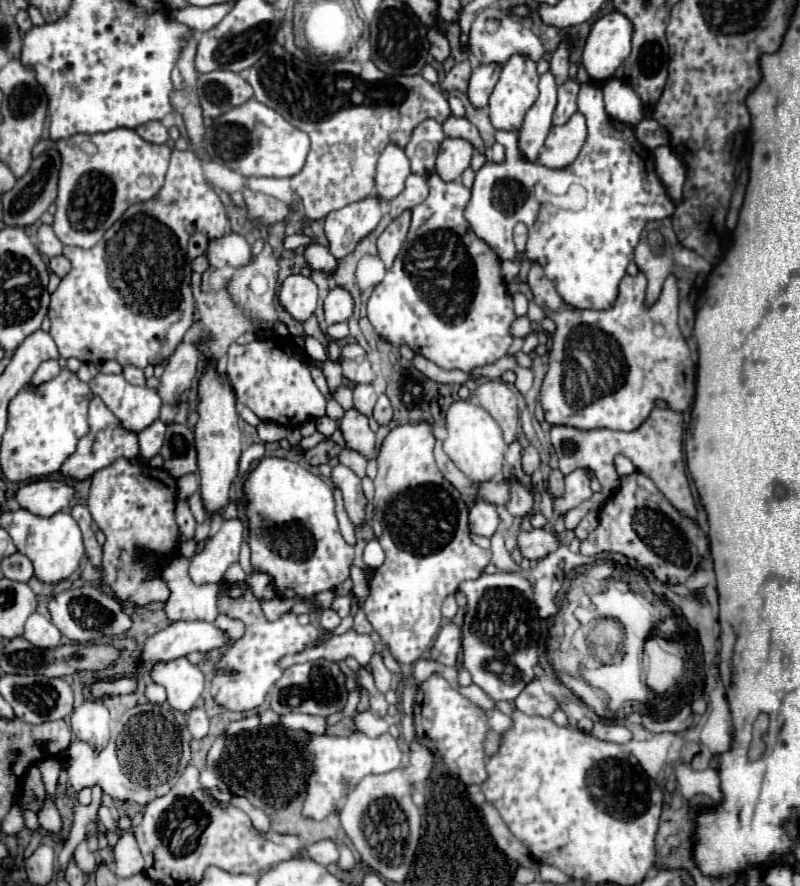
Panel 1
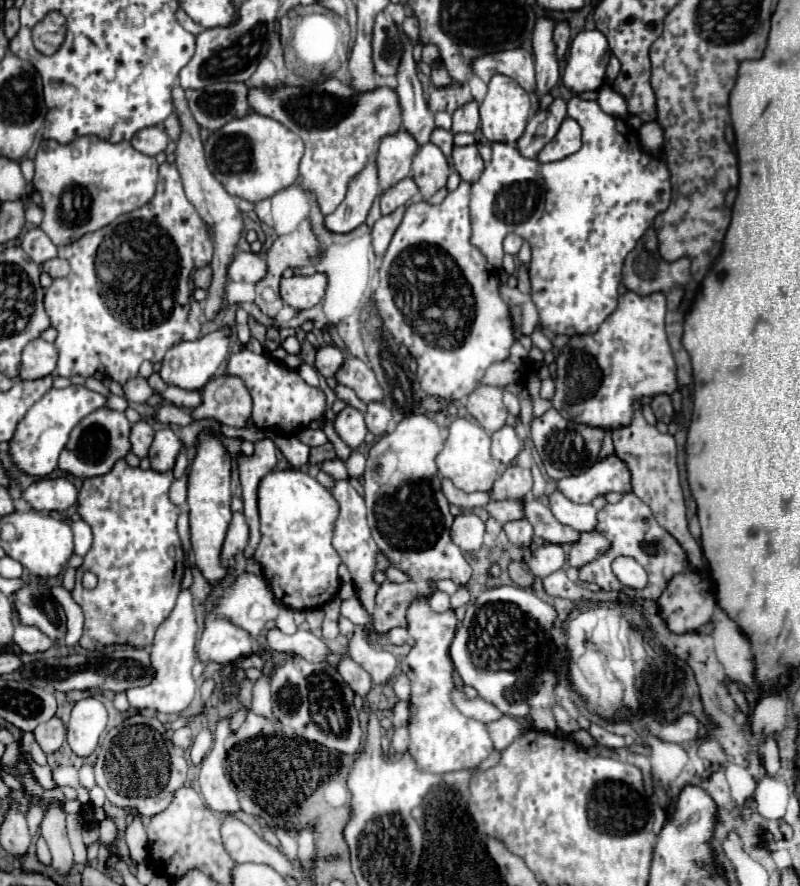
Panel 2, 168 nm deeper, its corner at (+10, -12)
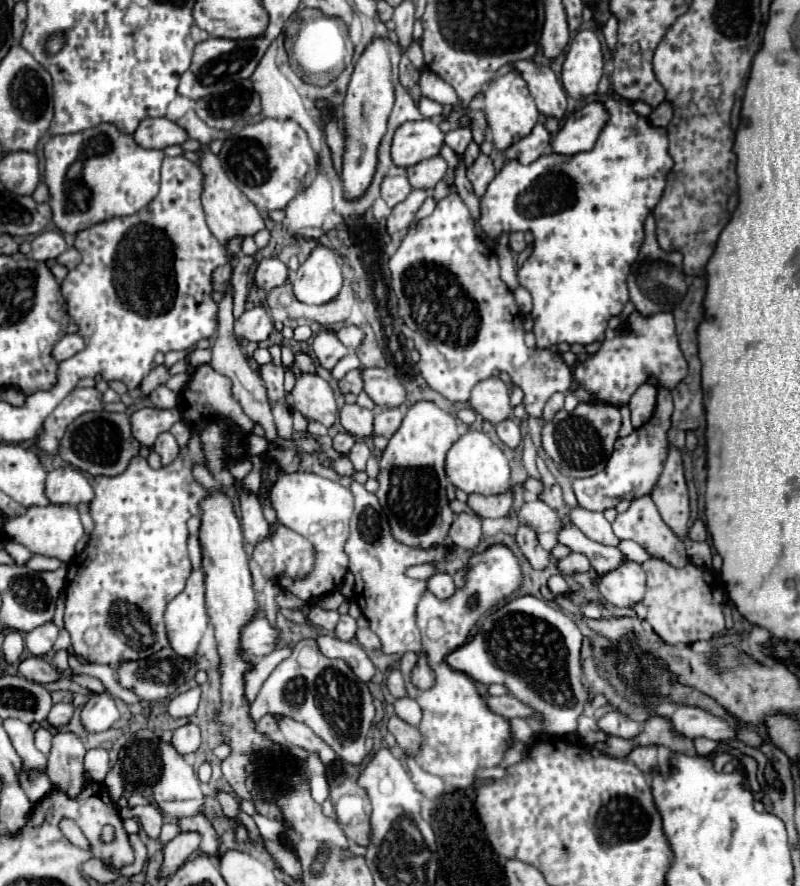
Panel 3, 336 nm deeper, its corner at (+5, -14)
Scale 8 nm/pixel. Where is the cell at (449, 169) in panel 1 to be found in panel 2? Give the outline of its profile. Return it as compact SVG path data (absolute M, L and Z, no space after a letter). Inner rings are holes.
M424 144L414 156L412 170L414 170L414 182L420 188L420 194L424 198L430 198L440 188L446 186L450 164L438 146Z

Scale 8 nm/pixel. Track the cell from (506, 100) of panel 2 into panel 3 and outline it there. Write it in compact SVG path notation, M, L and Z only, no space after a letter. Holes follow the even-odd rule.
M517 70L489 82L483 96L485 96L485 116L487 116L487 122L489 122L489 130L491 130L495 148L507 150L511 144L525 138L533 130L533 126L537 124L539 110L533 102L529 88L527 88L527 82L523 80L523 76L519 76Z

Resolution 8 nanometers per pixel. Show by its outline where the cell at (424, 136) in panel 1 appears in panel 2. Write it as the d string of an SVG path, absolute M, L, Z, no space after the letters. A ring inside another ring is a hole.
M404 40L404 56L398 68L398 98L402 104L402 126L408 134L414 136L418 146L424 146L430 140L434 126L434 114L430 112L422 82L418 80L416 64L412 60L412 44Z

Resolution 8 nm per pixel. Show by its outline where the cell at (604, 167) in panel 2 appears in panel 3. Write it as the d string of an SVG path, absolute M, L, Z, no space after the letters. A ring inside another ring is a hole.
M607 98L605 108L609 110L609 122L599 134L593 150L573 156L551 152L527 166L511 160L493 178L481 198L479 226L489 234L489 238L497 238L503 230L531 230L535 236L533 252L517 270L517 280L533 296L533 332L537 346L541 348L549 348L559 342L591 344L607 330L607 322L623 312L623 306L629 300L625 280L645 238L643 224L647 210L655 208L659 202L665 190L667 172L673 166L667 152L669 140L665 128L653 126L647 118L639 116L629 102Z

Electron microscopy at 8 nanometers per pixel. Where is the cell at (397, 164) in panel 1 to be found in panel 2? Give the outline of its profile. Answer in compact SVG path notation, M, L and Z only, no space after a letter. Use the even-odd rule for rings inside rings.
M406 130L382 138L376 154L380 190L388 190L396 186L400 180L404 180L406 176L410 176L412 158L416 150L418 150L416 140Z

